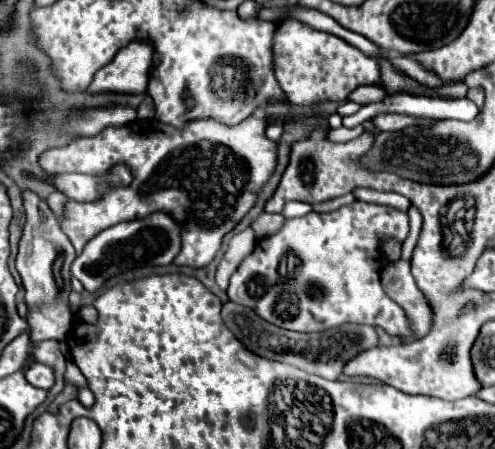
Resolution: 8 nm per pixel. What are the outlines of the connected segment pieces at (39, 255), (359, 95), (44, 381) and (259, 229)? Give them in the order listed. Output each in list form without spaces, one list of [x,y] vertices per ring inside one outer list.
[[[24,191],[24,209],[26,209],[26,225],[20,239],[20,249],[16,257],[16,269],[22,277],[22,285],[26,289],[26,305],[30,307],[28,323],[30,323],[30,339],[32,343],[40,339],[66,339],[66,331],[74,321],[74,315],[68,307],[70,287],[70,265],[76,257],[76,251],[62,231],[56,215],[50,211],[48,203],[38,197],[34,191]]]
[[[364,85],[352,91],[348,96],[348,99],[365,106],[370,103],[381,101],[385,96],[386,92],[381,86]]]
[[[34,363],[26,373],[24,373],[26,381],[34,387],[40,387],[40,389],[50,389],[54,385],[54,375],[52,375],[52,369],[46,367],[46,365],[40,365],[40,363]]]
[[[262,213],[254,219],[252,223],[252,229],[256,231],[256,237],[260,237],[262,233],[270,235],[274,231],[278,231],[278,227],[282,227],[284,223],[284,217],[282,215],[270,215],[270,213]]]

